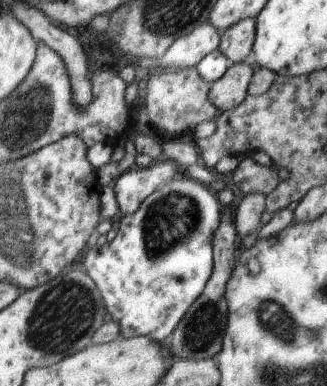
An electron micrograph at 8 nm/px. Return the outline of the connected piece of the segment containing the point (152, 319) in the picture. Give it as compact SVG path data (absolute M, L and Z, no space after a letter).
M183 175L174 177L171 181L157 188L140 206L139 209L131 215L120 216L119 230L116 235L107 237L100 241L94 248L89 249L87 254L83 254L83 266L89 277L94 281L101 294L105 307L112 319L120 325L120 332L123 338L135 336L149 336L157 340L159 344L167 341L167 337L173 333L173 330L179 325L179 321L188 312L191 304L203 293L206 283L211 277L214 268L213 238L220 224L220 215L222 205L216 198L216 195L209 191L208 187L193 178L187 178Z

